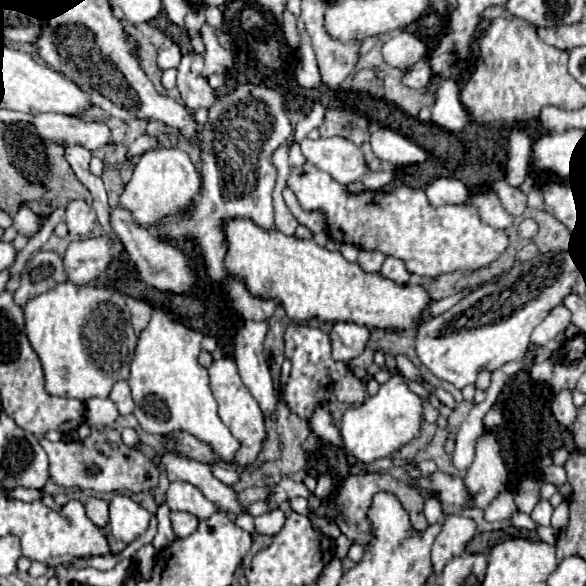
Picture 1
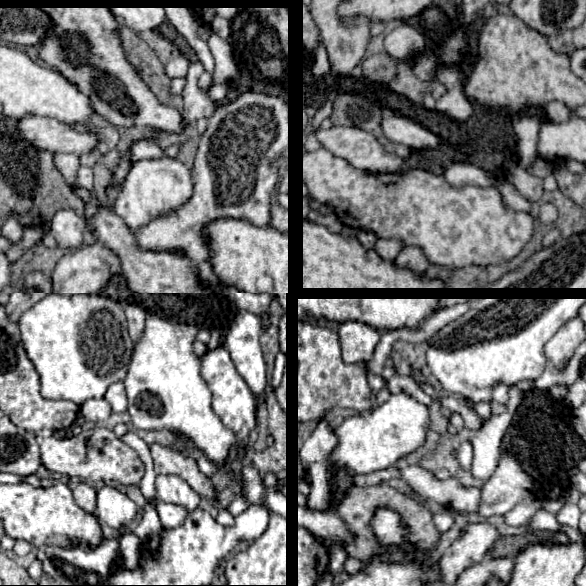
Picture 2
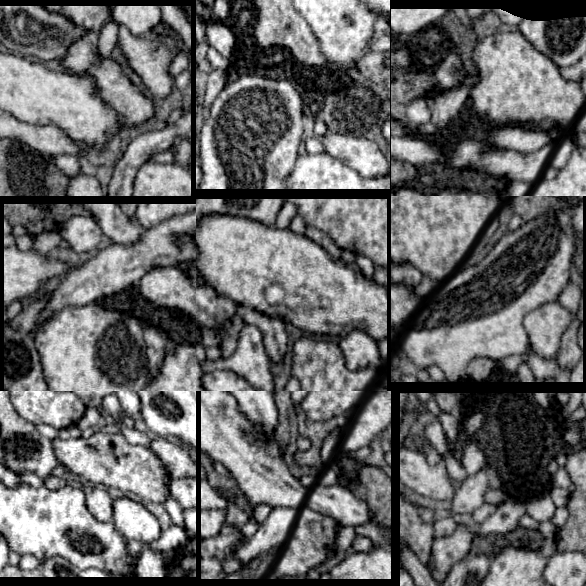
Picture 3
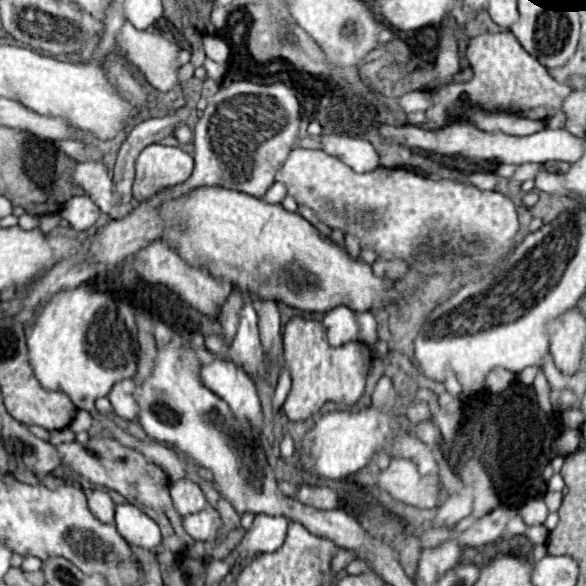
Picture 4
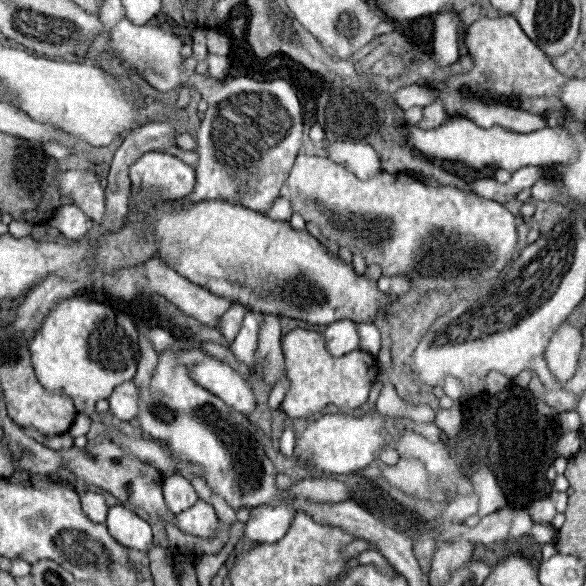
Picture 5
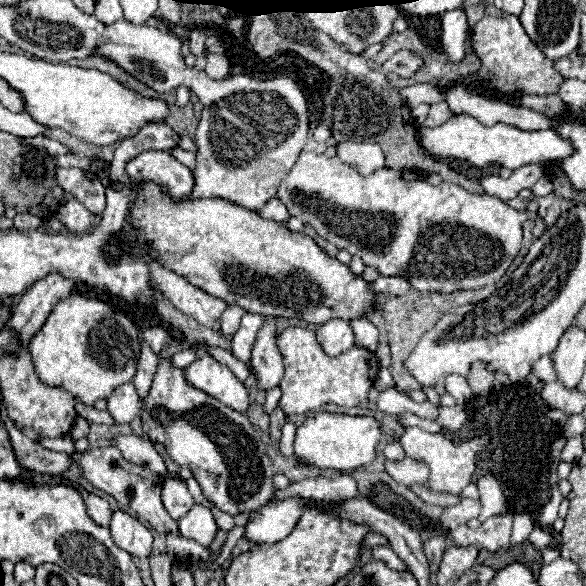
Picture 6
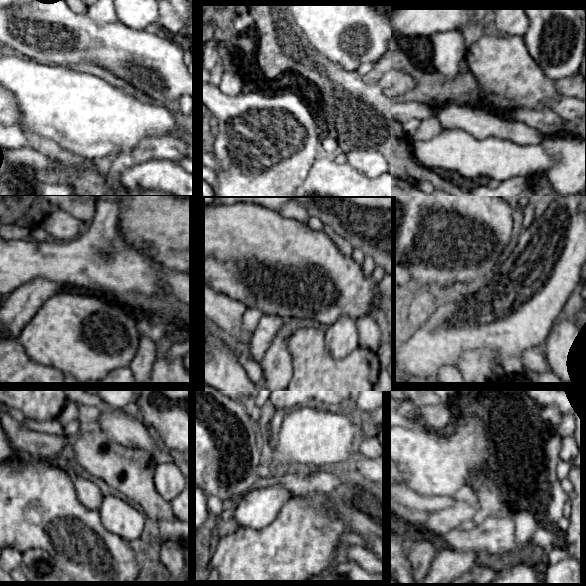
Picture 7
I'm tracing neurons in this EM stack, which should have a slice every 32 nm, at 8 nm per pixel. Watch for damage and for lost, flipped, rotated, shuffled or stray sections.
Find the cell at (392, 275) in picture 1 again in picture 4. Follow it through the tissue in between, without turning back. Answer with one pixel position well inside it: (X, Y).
(393, 270)

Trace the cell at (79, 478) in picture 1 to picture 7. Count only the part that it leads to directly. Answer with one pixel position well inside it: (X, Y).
(132, 472)

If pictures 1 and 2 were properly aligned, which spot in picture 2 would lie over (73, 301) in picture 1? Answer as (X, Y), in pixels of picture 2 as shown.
(66, 310)

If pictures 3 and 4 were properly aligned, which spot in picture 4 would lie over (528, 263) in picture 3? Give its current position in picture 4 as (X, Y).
(548, 266)

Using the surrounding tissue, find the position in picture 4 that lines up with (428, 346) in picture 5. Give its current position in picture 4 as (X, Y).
(428, 336)

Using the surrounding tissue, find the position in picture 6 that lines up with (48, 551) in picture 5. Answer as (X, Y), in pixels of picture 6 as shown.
(54, 555)

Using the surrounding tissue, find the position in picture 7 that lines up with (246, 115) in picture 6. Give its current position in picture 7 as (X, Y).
(261, 129)

